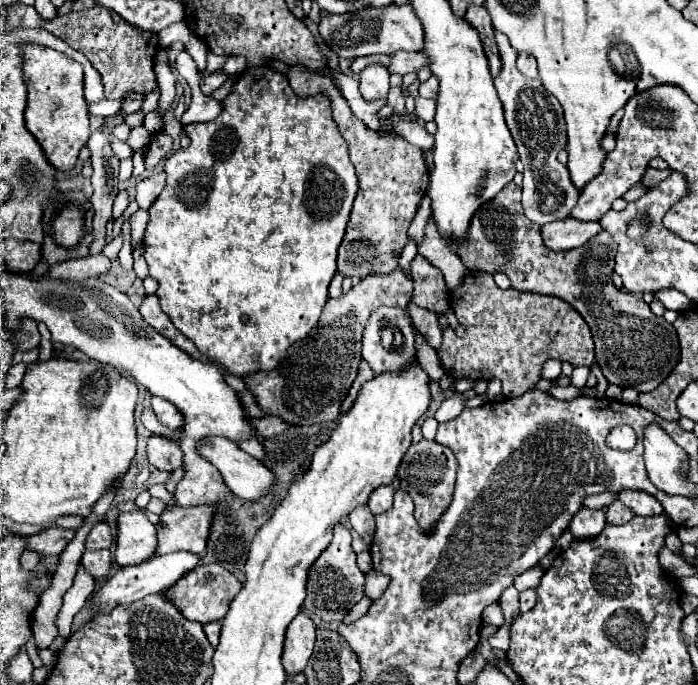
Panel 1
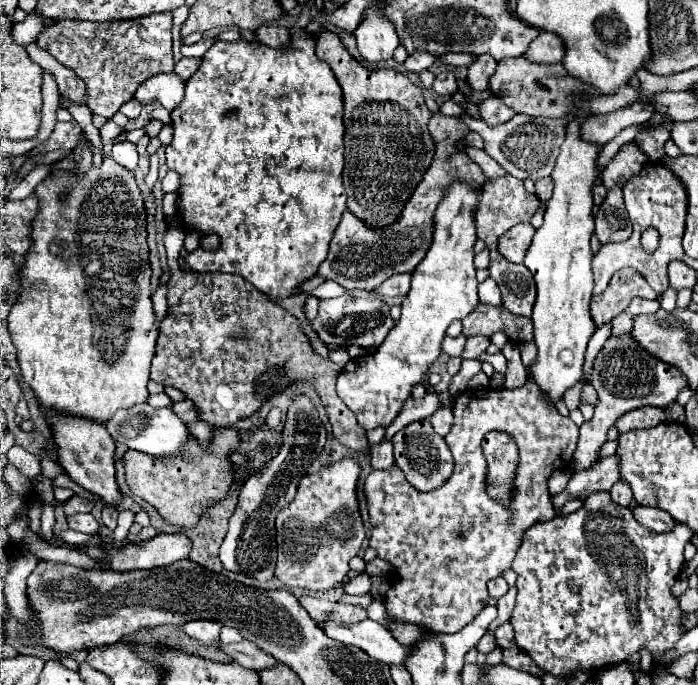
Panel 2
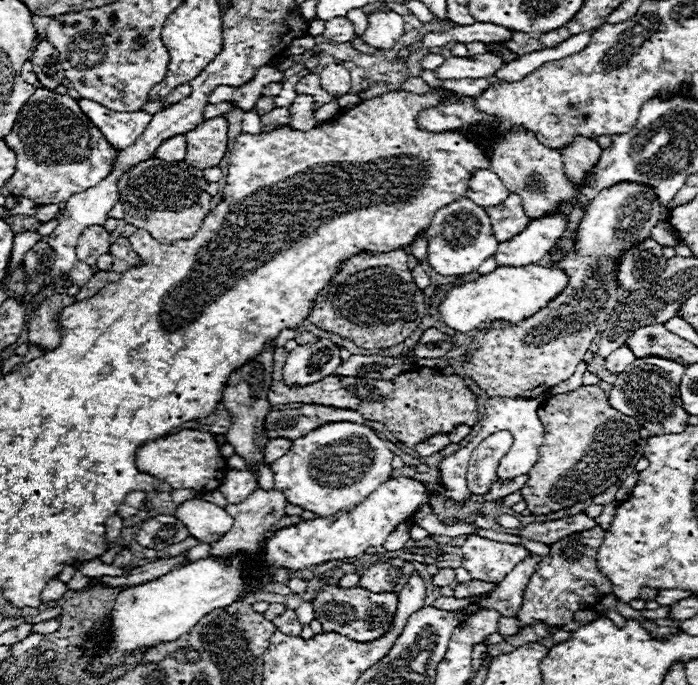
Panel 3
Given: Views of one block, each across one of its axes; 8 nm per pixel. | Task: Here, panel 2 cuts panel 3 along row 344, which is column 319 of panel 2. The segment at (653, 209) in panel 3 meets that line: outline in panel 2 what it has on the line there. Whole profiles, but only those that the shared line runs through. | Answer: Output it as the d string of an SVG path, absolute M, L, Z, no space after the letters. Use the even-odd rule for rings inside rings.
M344 458L320 468L316 474L302 476L294 500L282 512L278 512L276 578L284 586L330 590L342 584L350 570L348 562L358 554L366 536L356 496L360 470L362 468L356 460Z

